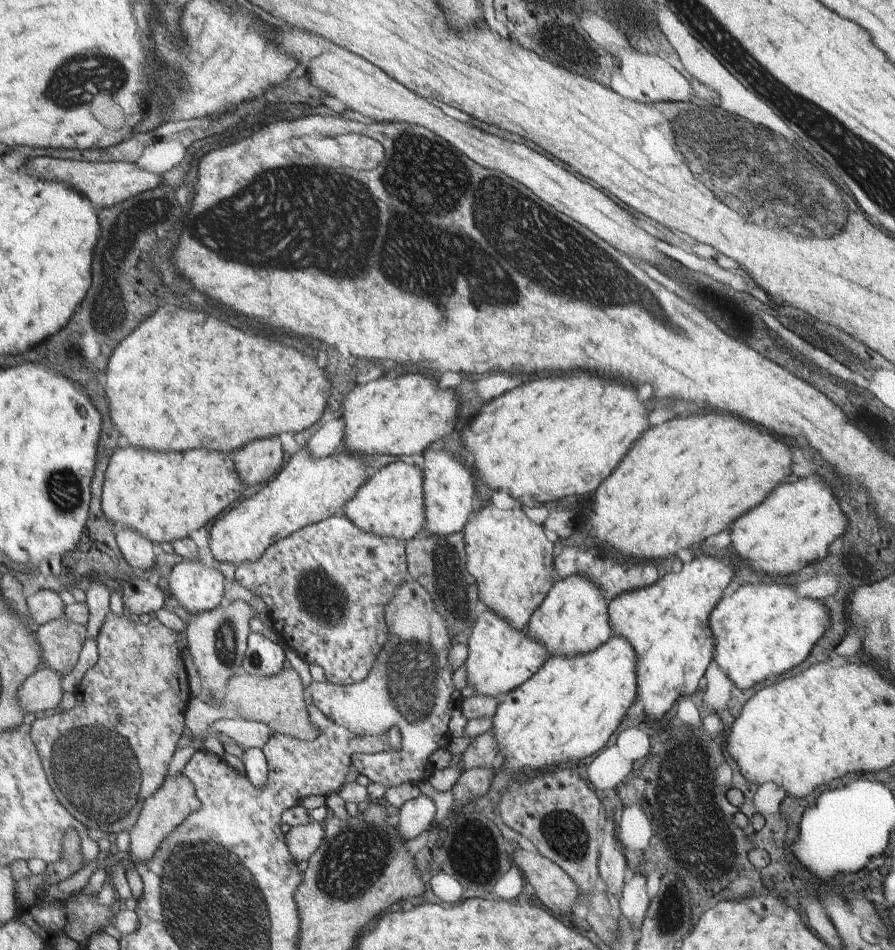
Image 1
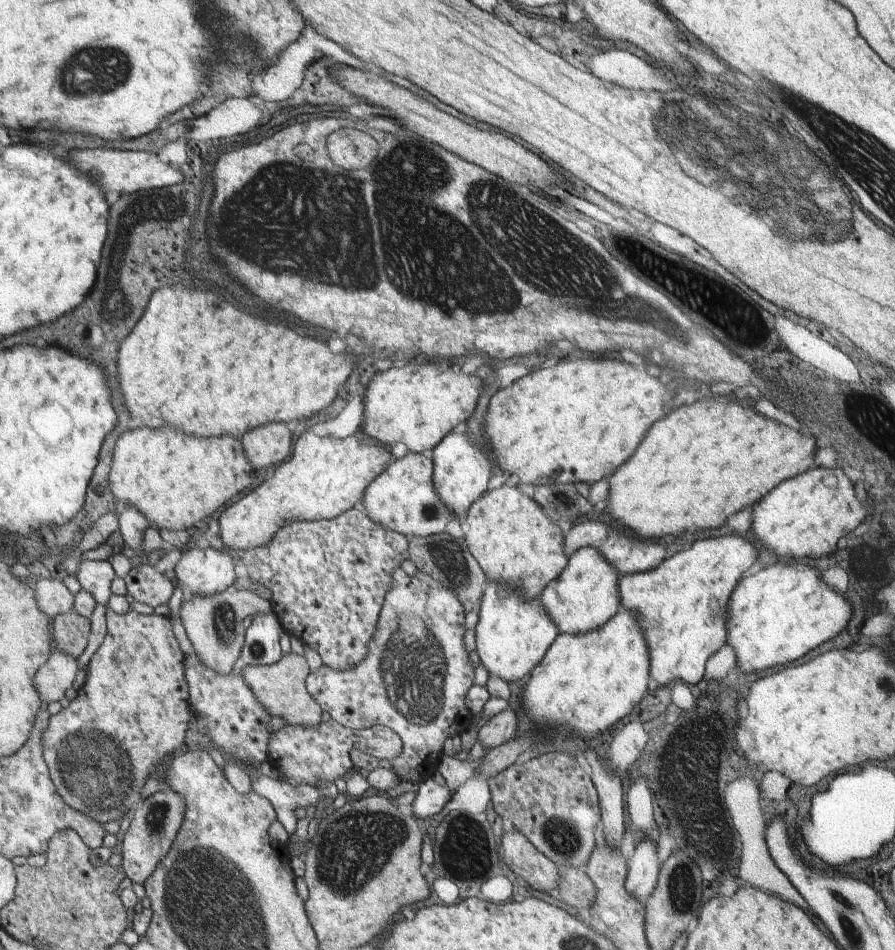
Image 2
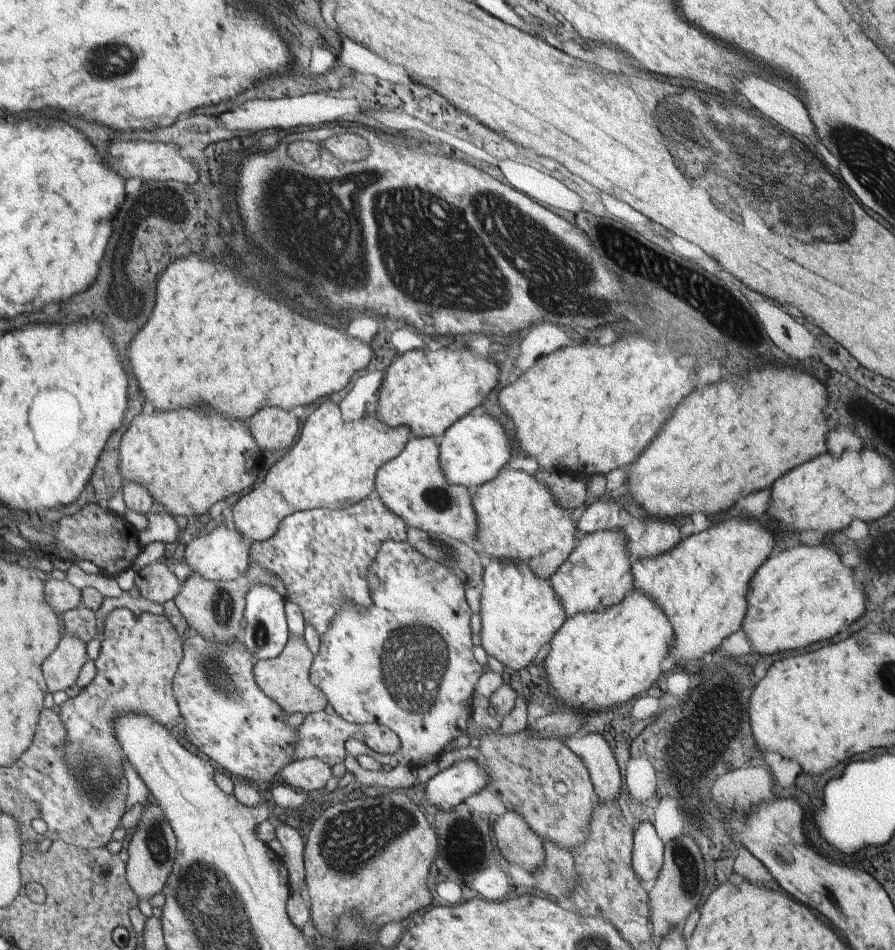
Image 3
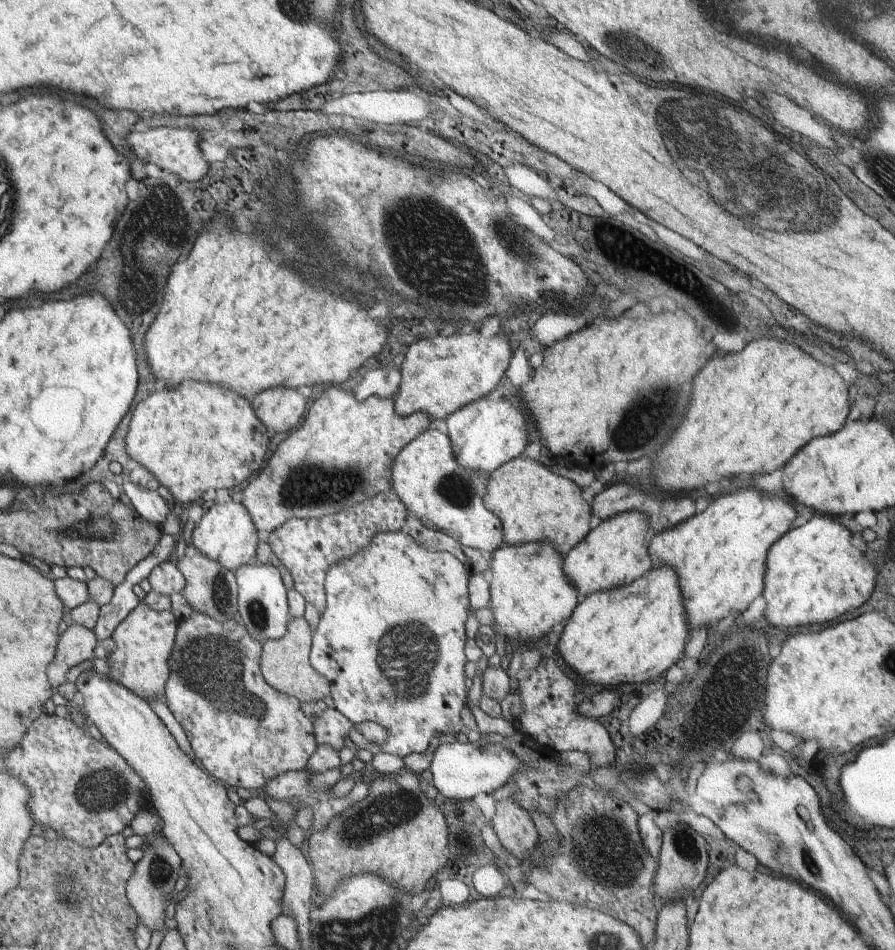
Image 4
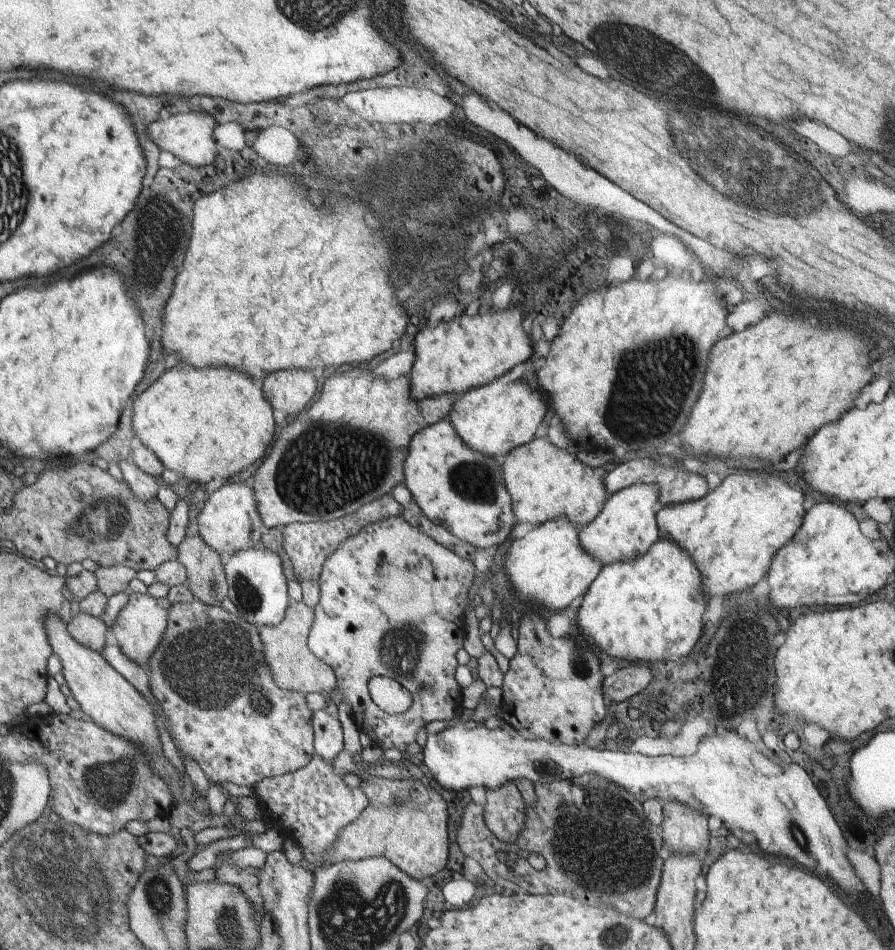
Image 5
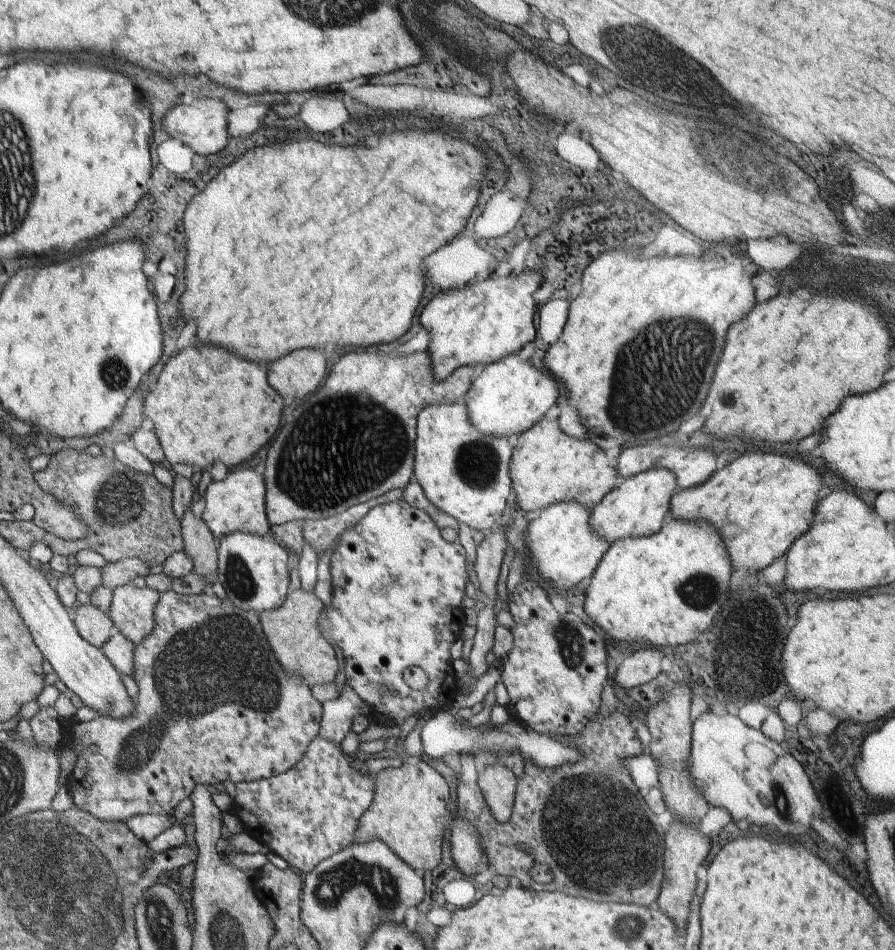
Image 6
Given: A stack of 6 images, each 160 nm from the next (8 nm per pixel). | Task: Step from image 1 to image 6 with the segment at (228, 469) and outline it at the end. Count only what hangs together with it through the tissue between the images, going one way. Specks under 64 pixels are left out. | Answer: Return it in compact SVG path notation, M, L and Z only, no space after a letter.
M186 348L181 352L176 353L176 356L170 358L170 360L164 366L158 381L156 388L152 394L146 396L143 402L143 412L145 419L148 418L152 422L153 430L156 438L164 451L165 457L167 458L167 464L188 464L188 466L194 467L195 470L209 470L209 468L216 462L222 462L227 467L236 466L241 462L249 461L264 444L268 444L272 440L272 436L276 434L278 426L280 426L280 416L282 416L282 396L274 390L270 384L268 384L267 375L268 366L264 364L250 362L244 362L242 358L230 354L229 350L216 348Z

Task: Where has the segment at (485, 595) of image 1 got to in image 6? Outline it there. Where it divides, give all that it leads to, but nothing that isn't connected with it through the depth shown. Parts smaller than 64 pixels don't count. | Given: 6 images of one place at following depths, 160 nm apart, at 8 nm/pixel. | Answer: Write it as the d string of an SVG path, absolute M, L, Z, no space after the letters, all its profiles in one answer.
M542 417L531 429L518 435L518 443L511 454L509 475L511 478L511 484L513 488L513 501L517 501L518 511L525 515L536 515L540 511L540 508L546 508L554 503L561 503L562 501L576 501L580 504L585 505L587 509L592 510L603 498L606 493L609 493L616 486L616 478L618 478L618 471L612 466L608 466L608 456L597 444L594 444L589 438L574 438L564 434L560 430L558 421L548 420L546 417Z

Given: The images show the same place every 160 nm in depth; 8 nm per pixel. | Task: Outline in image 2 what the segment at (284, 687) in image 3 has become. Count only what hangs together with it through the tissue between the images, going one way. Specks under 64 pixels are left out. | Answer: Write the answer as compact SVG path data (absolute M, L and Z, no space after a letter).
M291 652L276 664L270 666L245 665L239 671L242 672L245 683L270 718L278 716L286 722L286 725L301 727L315 727L321 723L320 716L323 710L308 692L305 680L311 672L303 656Z

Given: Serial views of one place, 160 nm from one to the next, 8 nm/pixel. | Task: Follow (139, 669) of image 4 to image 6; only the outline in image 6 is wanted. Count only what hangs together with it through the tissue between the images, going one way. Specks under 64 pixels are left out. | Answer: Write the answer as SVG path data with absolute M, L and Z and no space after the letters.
M128 584L113 590L111 618L116 632L122 633L134 646L138 646L156 627L156 608L160 593L152 587L137 588Z

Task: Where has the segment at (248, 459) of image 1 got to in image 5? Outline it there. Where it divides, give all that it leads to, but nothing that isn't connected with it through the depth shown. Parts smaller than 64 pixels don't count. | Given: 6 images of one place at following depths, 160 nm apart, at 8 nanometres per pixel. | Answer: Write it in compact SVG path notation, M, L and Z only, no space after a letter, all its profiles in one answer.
M276 371L267 374L261 382L273 410L282 410L290 420L307 409L316 394L317 380L312 371Z

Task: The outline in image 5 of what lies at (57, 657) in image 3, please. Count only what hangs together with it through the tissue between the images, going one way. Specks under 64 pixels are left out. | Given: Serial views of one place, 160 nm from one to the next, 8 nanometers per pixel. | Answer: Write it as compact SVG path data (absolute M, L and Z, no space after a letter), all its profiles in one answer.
M81 612L69 622L68 630L74 640L92 650L100 653L105 647L108 626L101 617L93 617Z

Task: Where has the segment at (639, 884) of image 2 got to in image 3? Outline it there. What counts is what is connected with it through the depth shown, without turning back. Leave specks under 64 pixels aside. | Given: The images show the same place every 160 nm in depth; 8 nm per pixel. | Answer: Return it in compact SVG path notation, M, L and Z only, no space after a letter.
M642 819L632 836L632 866L645 886L654 884L664 862L665 844L657 835L654 825Z

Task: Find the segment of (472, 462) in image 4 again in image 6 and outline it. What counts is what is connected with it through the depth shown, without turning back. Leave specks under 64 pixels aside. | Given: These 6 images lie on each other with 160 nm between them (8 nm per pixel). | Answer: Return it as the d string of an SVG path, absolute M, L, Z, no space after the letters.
M519 354L502 357L484 366L484 370L463 398L469 421L485 435L495 437L519 435L531 429L558 400L558 380L538 372L528 361L520 362Z

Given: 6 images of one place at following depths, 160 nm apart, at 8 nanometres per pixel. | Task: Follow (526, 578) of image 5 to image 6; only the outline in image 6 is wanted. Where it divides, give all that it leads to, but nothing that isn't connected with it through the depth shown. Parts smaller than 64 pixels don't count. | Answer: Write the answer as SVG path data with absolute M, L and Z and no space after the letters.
M562 501L542 509L532 517L525 533L525 541L533 554L538 574L564 594L580 580L590 578L610 546L590 528L590 509L576 501Z

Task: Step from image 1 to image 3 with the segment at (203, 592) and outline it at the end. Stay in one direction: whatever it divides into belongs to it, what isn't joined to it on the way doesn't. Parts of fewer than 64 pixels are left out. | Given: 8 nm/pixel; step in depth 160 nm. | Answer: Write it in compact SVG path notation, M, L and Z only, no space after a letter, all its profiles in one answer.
M220 522L219 527L214 531L210 533L202 531L198 537L186 540L184 560L186 560L192 572L206 580L242 580L250 564L249 550L246 550L242 545L243 538L238 529L228 528L227 525Z

